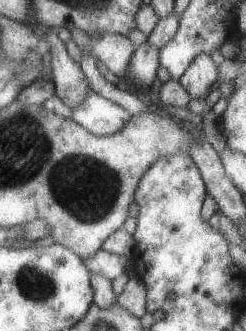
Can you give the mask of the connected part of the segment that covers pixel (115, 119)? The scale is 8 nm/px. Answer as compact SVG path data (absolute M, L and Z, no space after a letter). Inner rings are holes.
M88 91L86 99L74 107L72 120L97 136L114 135L130 121L131 113L114 101Z

